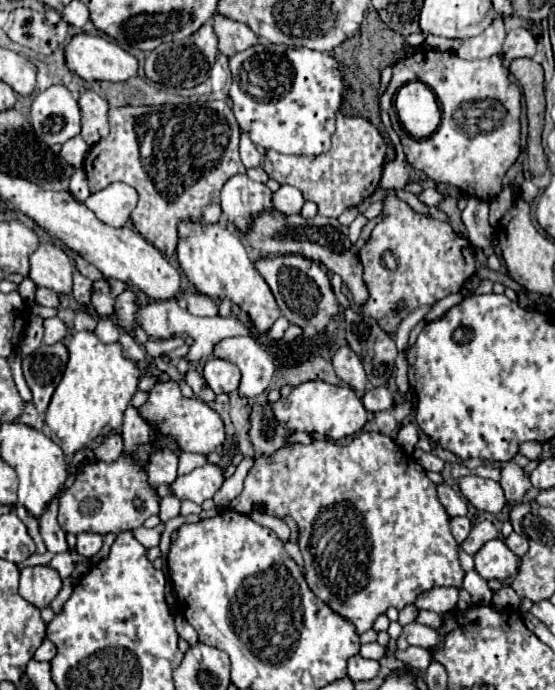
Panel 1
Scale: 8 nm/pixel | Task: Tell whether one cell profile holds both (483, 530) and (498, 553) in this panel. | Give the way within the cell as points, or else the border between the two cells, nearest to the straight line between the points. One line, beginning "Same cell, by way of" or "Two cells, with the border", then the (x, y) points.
Two cells, with the border (474, 556), (486, 543), (488, 543), (488, 541), (499, 539)

